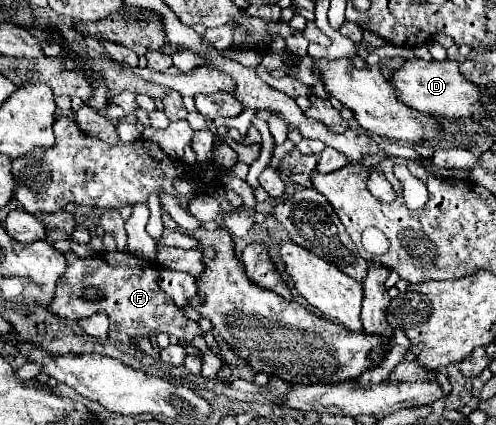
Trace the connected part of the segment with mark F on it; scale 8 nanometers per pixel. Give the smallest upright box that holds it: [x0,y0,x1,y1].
[50,251,202,345]

